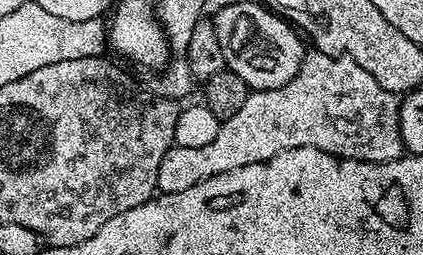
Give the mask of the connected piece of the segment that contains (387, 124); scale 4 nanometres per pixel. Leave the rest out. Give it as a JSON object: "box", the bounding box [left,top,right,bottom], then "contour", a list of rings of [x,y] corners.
{"box":[158,49,404,195],"contour":[[[317,49],[307,50],[296,77],[292,77],[292,81],[288,81],[288,85],[280,85],[276,89],[268,89],[267,91],[250,91],[247,101],[237,110],[236,115],[228,117],[227,120],[221,122],[220,133],[216,133],[216,138],[209,145],[200,145],[200,149],[184,149],[177,145],[170,147],[168,153],[164,153],[164,161],[160,161],[158,191],[163,195],[184,193],[184,189],[192,189],[192,185],[196,185],[208,177],[216,177],[220,173],[228,173],[232,169],[244,169],[244,165],[266,163],[276,153],[287,151],[288,149],[296,149],[297,147],[315,147],[329,155],[336,155],[340,159],[359,159],[365,163],[387,163],[393,159],[400,159],[404,154],[404,148],[400,137],[399,102],[399,96],[395,92],[384,89],[384,85],[380,85],[380,81],[376,81],[376,77],[372,77],[372,73],[368,73],[368,69],[360,69],[360,65],[356,65],[356,61],[340,55],[329,55]]]}

